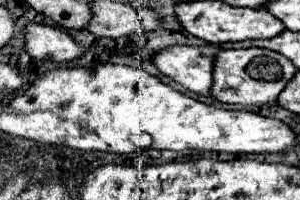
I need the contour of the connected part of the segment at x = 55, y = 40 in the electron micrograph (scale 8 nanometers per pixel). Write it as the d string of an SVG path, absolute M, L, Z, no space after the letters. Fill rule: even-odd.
M28 25L26 27L26 51L34 59L70 63L82 57L84 49L68 33L50 25Z

